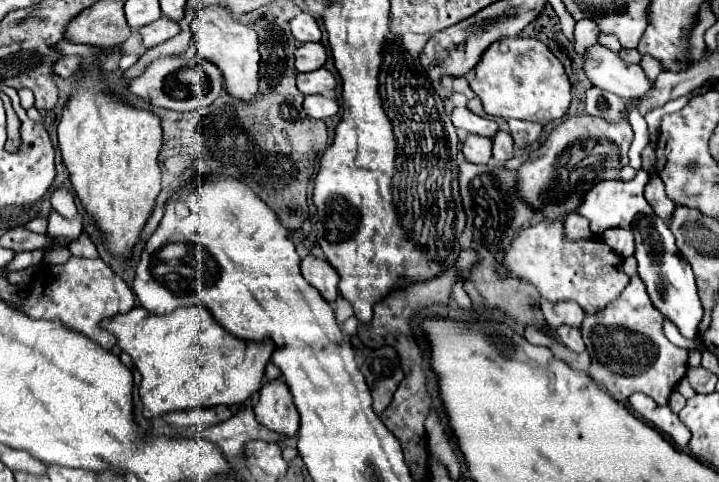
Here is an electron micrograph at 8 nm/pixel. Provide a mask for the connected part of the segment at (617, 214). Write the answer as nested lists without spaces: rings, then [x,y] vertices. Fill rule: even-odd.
[[[640,169],[638,175],[632,181],[602,181],[596,183],[586,195],[582,197],[576,213],[586,217],[590,221],[590,231],[592,235],[602,235],[610,227],[620,227],[628,229],[634,239],[636,239],[636,259],[638,259],[638,275],[646,283],[648,295],[662,311],[664,317],[668,317],[682,337],[694,339],[698,337],[698,323],[702,321],[702,305],[696,293],[696,283],[694,283],[694,273],[690,271],[688,263],[678,255],[674,235],[668,229],[664,219],[658,219],[654,215],[652,207],[644,199],[644,185],[648,179],[648,171]]]

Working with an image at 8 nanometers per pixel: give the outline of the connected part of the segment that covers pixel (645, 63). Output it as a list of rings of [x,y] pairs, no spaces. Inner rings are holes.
[[[648,55],[642,56],[640,66],[643,68],[647,78],[654,83],[657,76],[663,71],[662,65],[653,57]]]

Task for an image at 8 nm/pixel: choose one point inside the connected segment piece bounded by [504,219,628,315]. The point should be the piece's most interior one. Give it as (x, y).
(588, 272)

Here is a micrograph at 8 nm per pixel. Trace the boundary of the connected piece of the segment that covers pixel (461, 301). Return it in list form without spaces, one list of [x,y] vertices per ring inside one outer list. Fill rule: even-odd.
[[[458,281],[454,285],[454,287],[452,289],[451,297],[452,297],[451,299],[454,299],[457,302],[460,309],[463,309],[466,311],[472,310],[471,299],[465,292],[465,290],[463,288],[463,283],[461,281]]]

